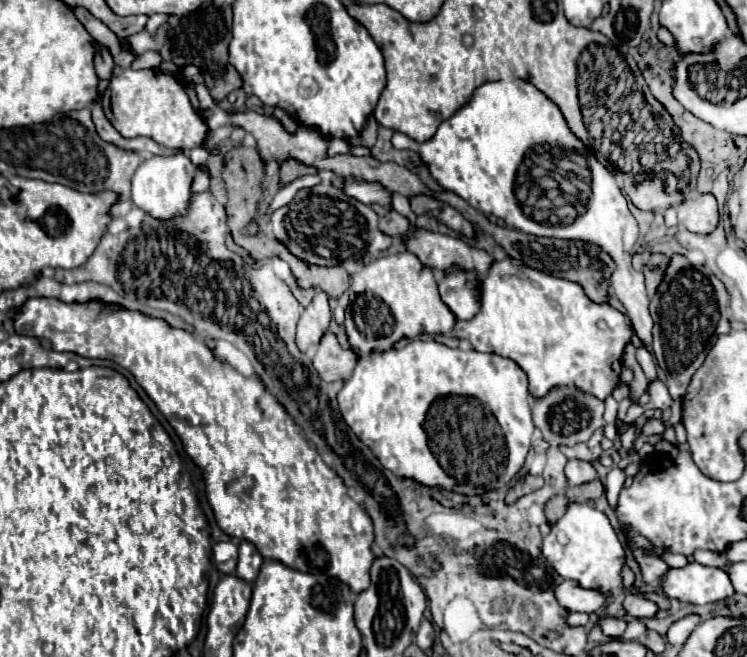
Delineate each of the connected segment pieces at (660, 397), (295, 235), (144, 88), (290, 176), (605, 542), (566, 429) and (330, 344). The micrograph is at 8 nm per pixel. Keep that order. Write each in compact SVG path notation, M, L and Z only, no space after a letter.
M654 379L648 383L646 393L650 395L650 403L646 407L650 409L668 409L672 405L672 397L668 393L668 387L664 385L662 379Z
M320 183L310 189L300 189L296 197L272 213L272 231L290 253L314 265L342 265L346 259L362 263L362 257L372 259L376 253L386 251L394 237L382 233L376 225L378 215L372 207L348 197L332 183Z
M186 65L180 75L166 75L158 68L138 71L121 71L110 80L108 89L102 95L102 107L108 121L124 137L150 137L162 147L170 149L192 149L202 143L208 133L206 113L192 107L184 87L204 83L196 65Z
M286 159L282 169L280 169L280 177L282 177L282 185L288 185L290 181L294 181L296 177L302 177L302 175L308 175L308 173L318 173L316 167L310 167L310 165L304 165L302 161L296 161L296 159Z
M572 503L568 507L544 537L542 553L564 579L576 579L582 587L600 587L606 593L622 591L620 569L624 565L624 547L608 517L588 503Z
M556 387L546 397L536 399L532 407L534 425L542 431L544 441L550 445L576 445L588 441L596 429L602 427L604 403L588 393L580 393L574 387Z
M326 331L320 343L316 345L312 361L314 369L320 373L324 381L346 381L352 375L358 357L352 351L342 351L336 335Z

